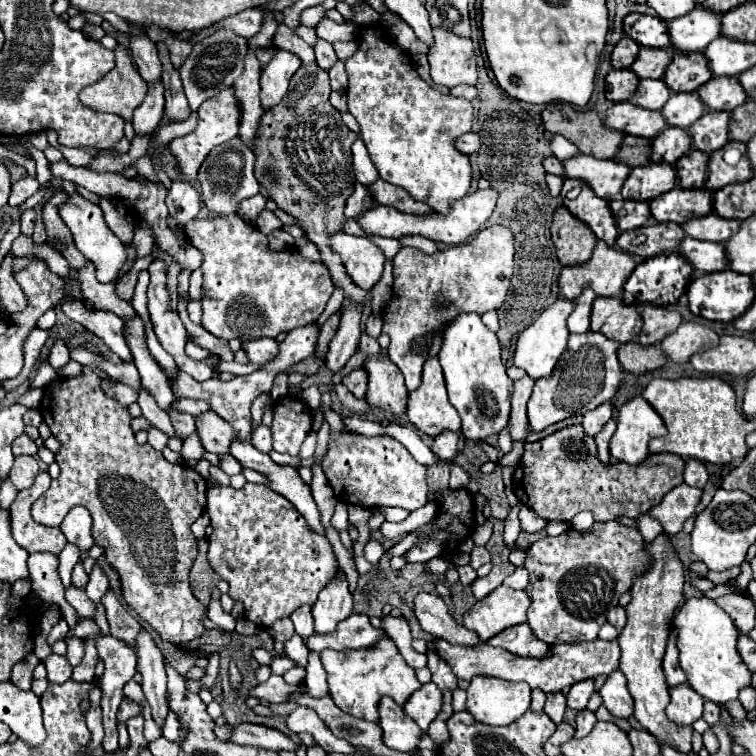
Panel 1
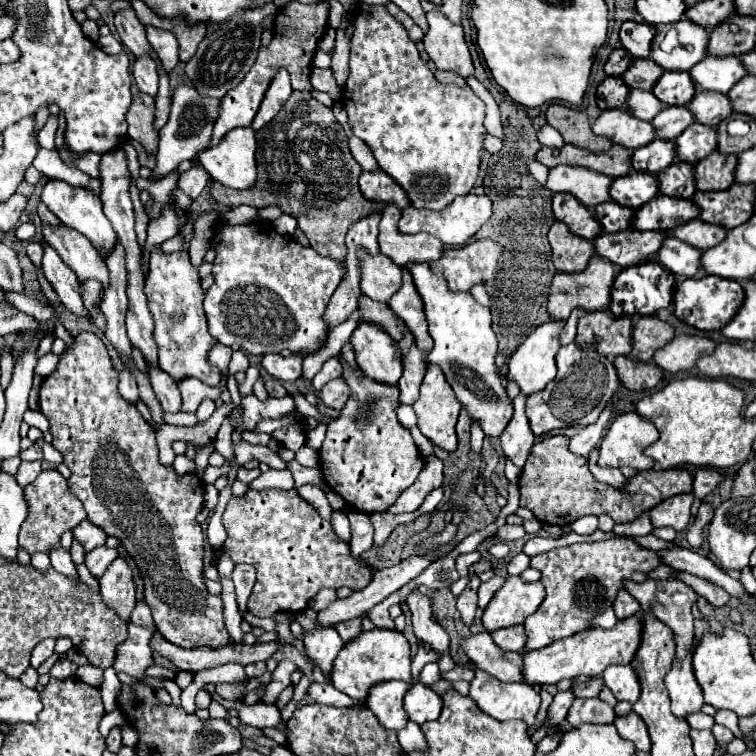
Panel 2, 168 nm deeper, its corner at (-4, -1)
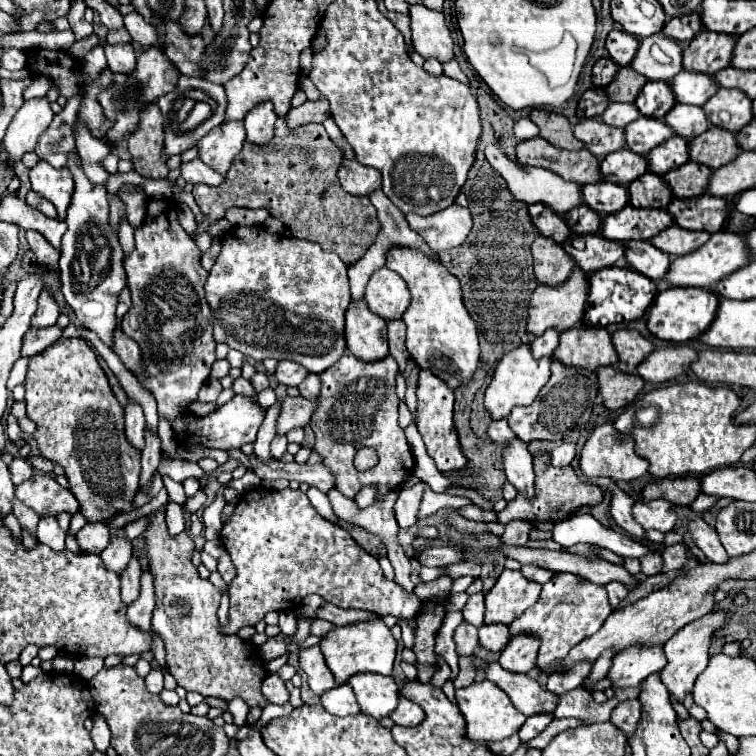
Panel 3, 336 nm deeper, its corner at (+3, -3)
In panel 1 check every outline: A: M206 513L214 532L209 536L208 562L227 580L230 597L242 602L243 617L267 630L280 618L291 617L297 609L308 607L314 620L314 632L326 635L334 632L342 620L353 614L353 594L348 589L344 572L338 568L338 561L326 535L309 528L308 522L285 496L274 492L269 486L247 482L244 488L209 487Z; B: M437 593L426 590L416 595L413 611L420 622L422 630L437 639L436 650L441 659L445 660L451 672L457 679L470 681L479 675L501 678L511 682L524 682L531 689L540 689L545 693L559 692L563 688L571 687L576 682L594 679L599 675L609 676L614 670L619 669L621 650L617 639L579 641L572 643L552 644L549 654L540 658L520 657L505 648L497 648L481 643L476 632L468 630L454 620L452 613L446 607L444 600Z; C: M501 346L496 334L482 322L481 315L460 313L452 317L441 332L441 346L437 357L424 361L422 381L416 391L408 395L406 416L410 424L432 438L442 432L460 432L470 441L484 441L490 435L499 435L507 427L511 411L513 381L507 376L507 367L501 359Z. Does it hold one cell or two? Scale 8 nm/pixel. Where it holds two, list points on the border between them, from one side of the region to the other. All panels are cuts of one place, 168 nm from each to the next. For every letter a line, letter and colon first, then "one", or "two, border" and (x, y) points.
A: two, border (338, 568), (336, 573), (318, 593), (315, 602), (310, 608)
B: two, border (437, 639), (445, 639), (449, 643), (467, 647), (473, 647), (481, 643)
C: two, border (437, 357), (442, 370), (448, 401), (460, 419), (460, 431)

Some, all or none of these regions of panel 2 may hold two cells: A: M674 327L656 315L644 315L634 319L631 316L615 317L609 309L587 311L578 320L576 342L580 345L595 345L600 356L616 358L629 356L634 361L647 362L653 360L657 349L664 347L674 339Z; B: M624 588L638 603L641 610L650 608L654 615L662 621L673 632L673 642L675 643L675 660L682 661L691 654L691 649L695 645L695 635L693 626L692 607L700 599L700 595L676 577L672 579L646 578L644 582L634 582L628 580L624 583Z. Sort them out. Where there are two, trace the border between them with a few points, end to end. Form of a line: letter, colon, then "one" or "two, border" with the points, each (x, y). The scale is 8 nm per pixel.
A: two, border (634, 319), (631, 330), (632, 348), (628, 353), (629, 355)
B: one

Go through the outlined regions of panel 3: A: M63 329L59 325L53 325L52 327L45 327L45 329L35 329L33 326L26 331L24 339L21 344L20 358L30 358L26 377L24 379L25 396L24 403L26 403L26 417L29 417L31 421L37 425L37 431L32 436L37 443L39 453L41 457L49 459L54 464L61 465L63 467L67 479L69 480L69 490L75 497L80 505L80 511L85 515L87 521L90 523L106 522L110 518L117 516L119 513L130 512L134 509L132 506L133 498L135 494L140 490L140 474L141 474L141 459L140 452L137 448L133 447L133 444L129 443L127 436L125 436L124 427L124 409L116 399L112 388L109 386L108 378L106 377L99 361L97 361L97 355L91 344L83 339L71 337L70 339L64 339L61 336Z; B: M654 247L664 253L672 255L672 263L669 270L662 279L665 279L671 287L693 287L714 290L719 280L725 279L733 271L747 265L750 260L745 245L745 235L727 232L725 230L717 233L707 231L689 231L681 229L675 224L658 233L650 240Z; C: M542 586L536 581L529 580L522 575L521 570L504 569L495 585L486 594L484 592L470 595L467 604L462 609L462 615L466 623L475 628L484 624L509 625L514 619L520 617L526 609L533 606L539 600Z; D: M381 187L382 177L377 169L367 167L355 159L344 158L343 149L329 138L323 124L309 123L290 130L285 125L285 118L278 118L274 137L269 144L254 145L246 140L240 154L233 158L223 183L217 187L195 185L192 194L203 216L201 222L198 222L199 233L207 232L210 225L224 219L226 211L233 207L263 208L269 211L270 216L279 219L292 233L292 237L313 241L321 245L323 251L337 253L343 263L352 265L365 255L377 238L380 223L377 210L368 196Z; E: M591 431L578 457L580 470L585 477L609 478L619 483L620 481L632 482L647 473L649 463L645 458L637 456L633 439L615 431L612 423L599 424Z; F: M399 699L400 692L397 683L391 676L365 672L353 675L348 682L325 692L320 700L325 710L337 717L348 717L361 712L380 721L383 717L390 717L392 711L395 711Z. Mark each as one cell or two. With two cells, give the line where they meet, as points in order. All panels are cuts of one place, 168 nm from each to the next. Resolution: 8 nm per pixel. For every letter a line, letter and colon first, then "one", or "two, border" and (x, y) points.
A: two, border (61, 337), (45, 348), (30, 358)
B: two, border (711, 234), (695, 250), (673, 257)
C: two, border (484, 594), (484, 609), (484, 623)
D: two, border (343, 157), (336, 171), (336, 177), (340, 185), (351, 194), (367, 196)
E: one
F: two, border (348, 682), (356, 698), (359, 711)

